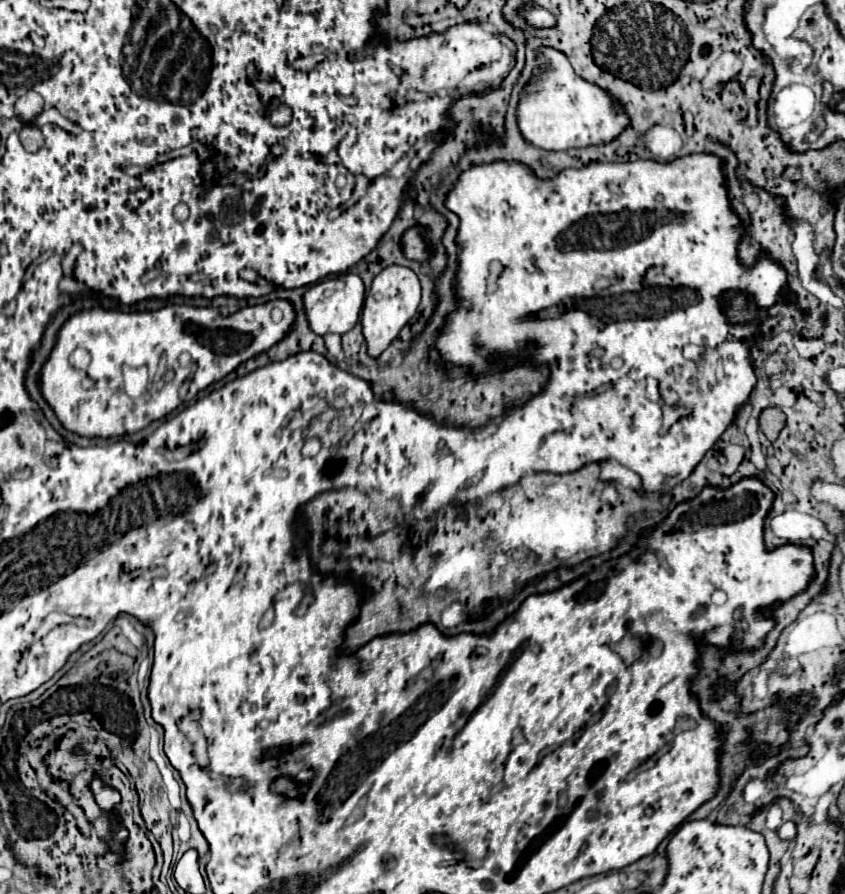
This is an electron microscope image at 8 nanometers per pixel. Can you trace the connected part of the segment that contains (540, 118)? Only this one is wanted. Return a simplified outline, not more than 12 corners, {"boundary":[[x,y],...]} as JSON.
{"boundary":[[562,51],[516,109],[520,133],[546,151],[602,145],[628,117],[578,77]]}

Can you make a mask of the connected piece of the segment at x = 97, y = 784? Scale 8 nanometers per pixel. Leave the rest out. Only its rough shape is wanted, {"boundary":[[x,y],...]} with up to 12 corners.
{"boundary":[[100,779],[90,785],[96,803],[110,811],[120,793],[104,787]]}

